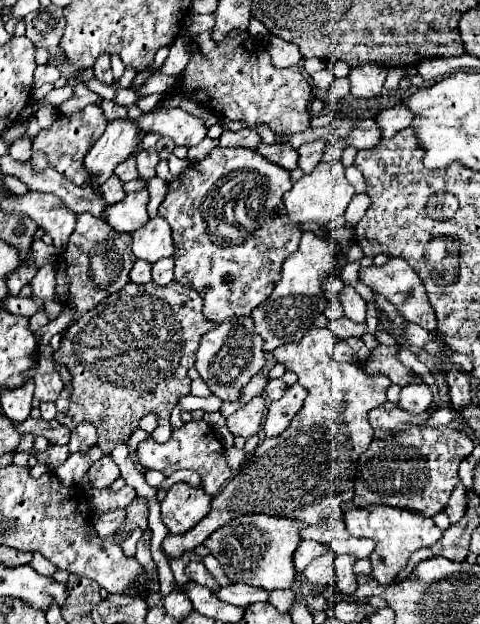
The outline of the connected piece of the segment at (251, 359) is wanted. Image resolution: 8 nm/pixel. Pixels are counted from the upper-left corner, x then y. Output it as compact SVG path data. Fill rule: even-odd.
M251 316L229 318L229 322L213 322L215 328L201 336L195 368L209 390L223 402L237 402L245 384L265 366L263 338L255 332Z

